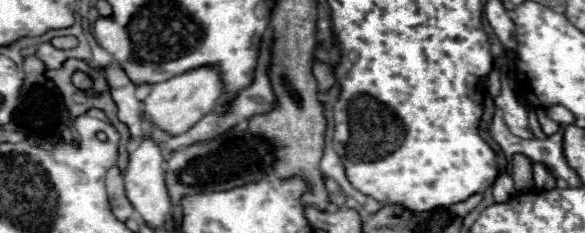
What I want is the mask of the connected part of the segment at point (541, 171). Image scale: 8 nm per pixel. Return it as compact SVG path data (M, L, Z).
M534 164L532 170L534 170L534 184L536 184L538 190L550 190L550 188L556 186L554 176L546 170L544 164Z

